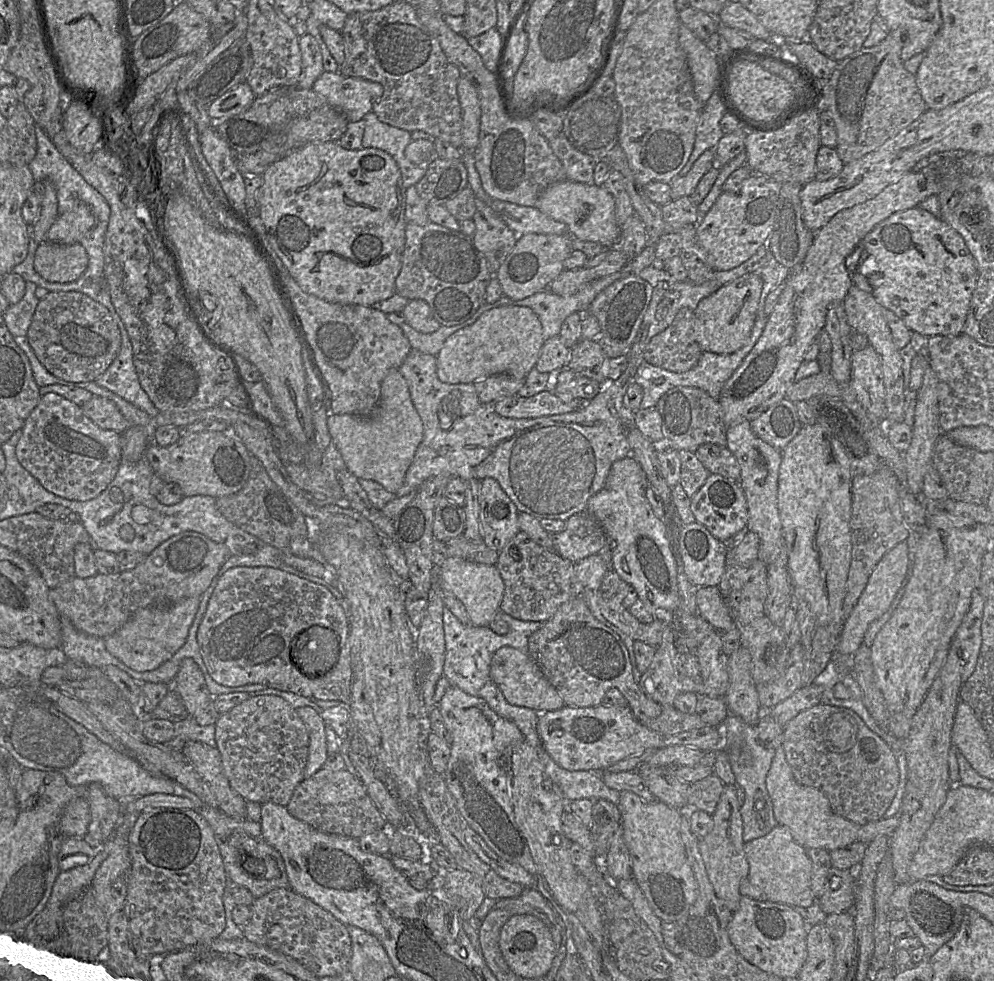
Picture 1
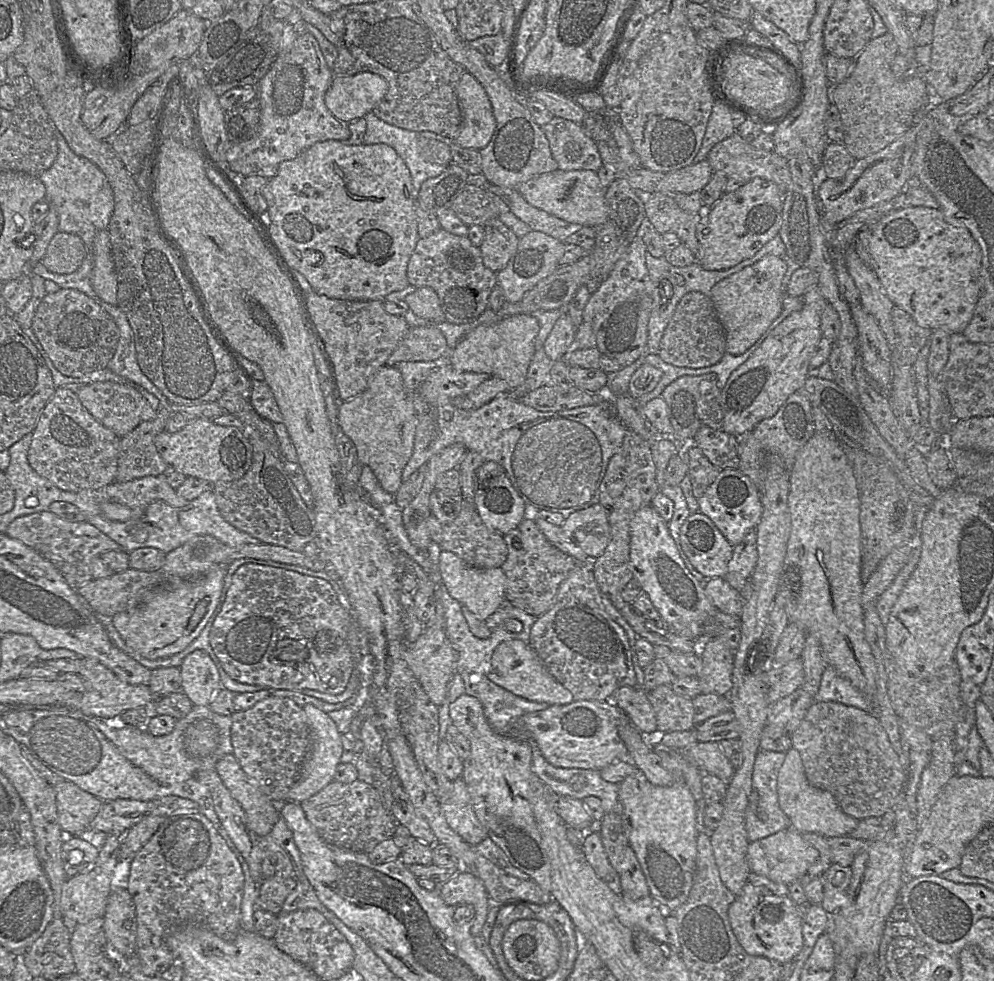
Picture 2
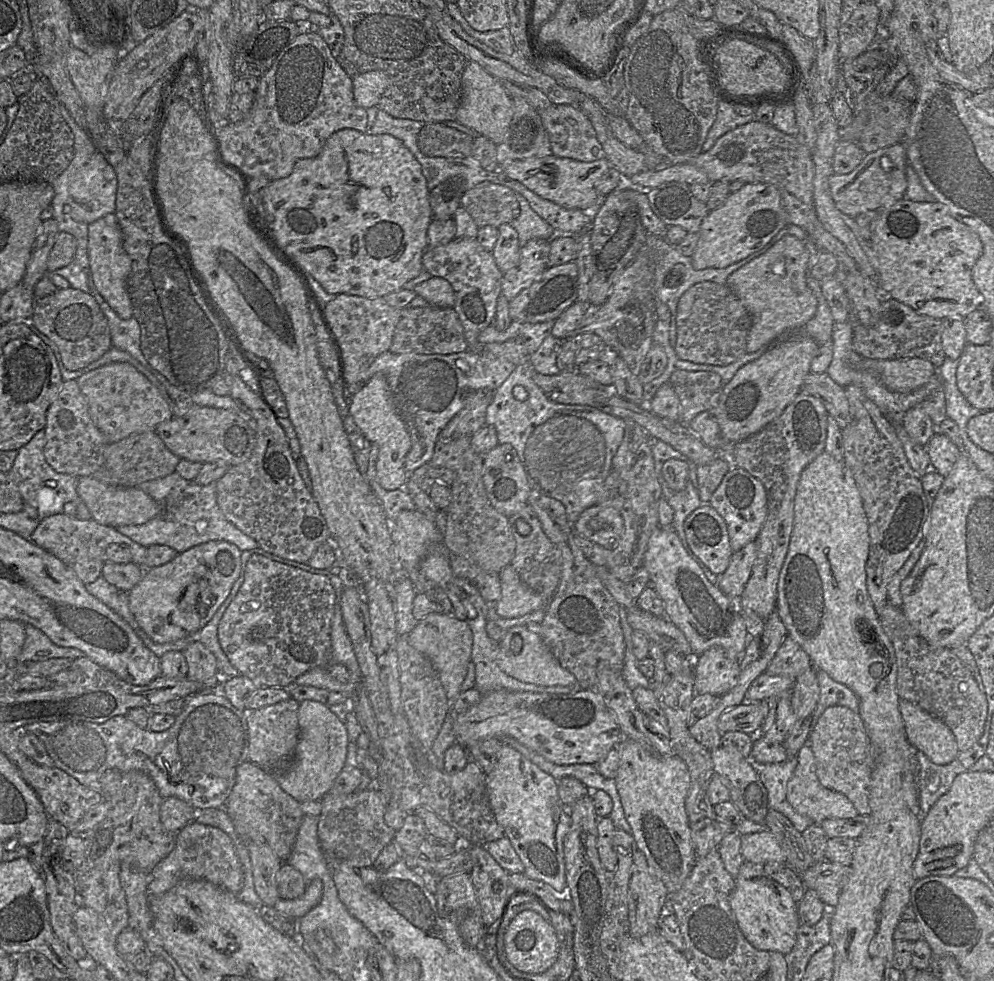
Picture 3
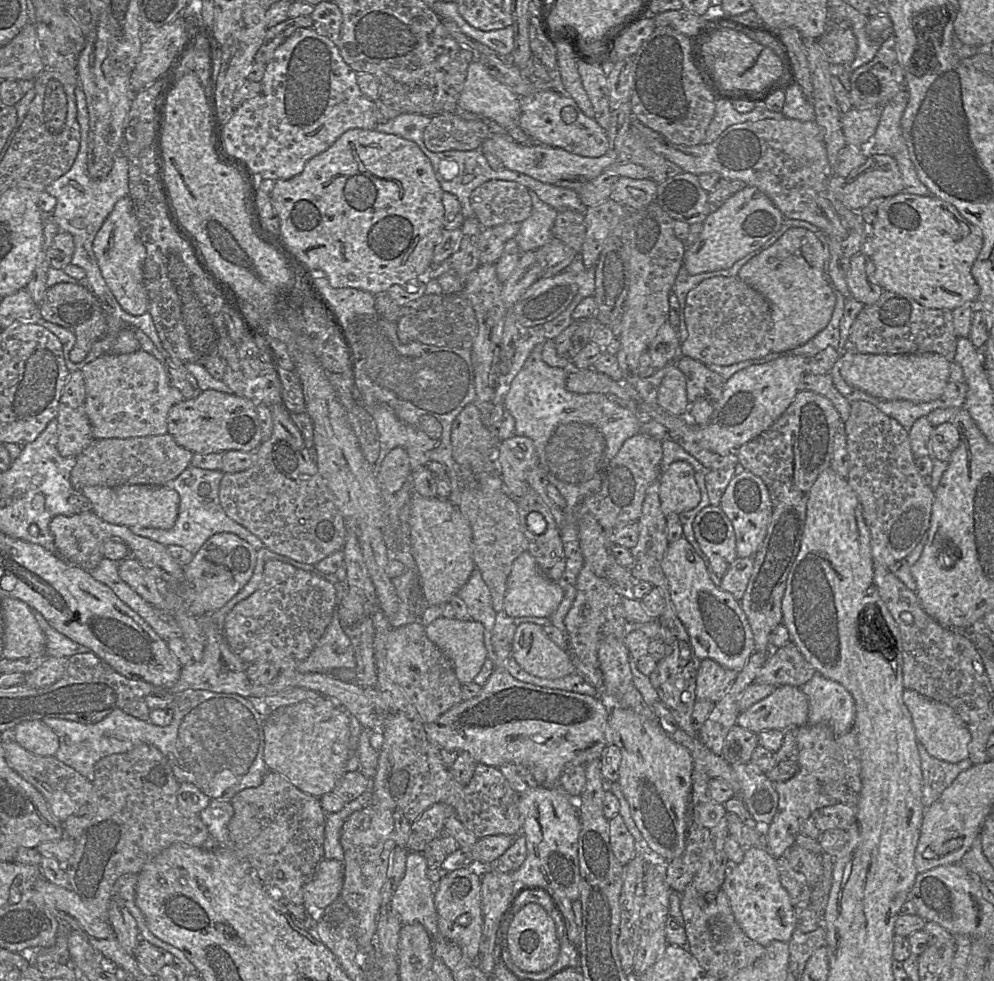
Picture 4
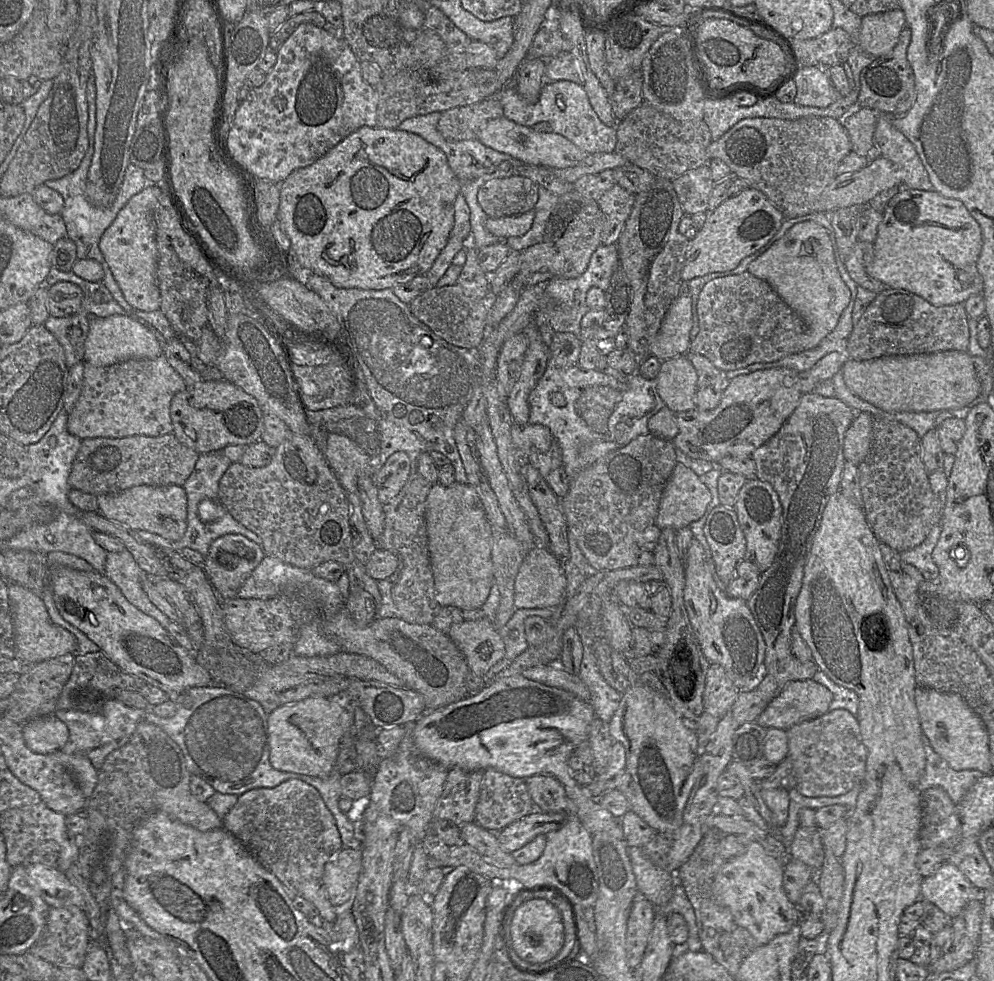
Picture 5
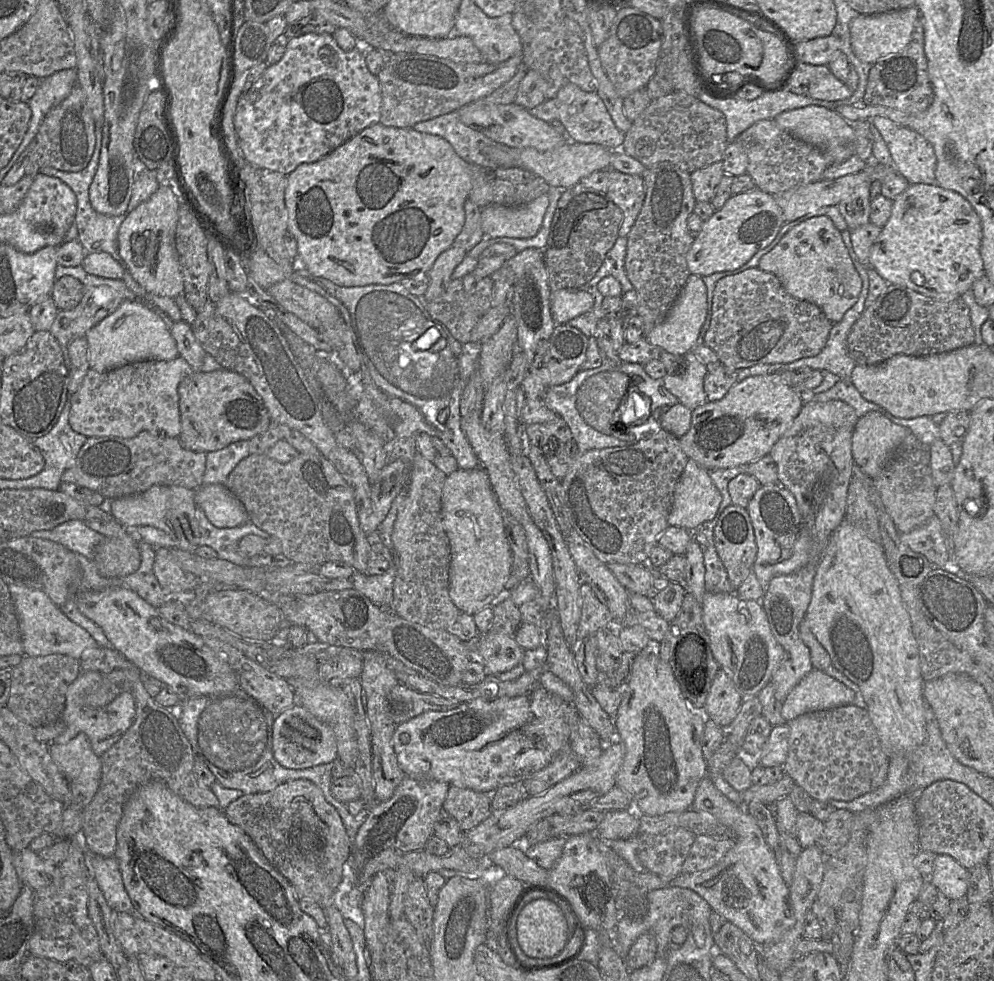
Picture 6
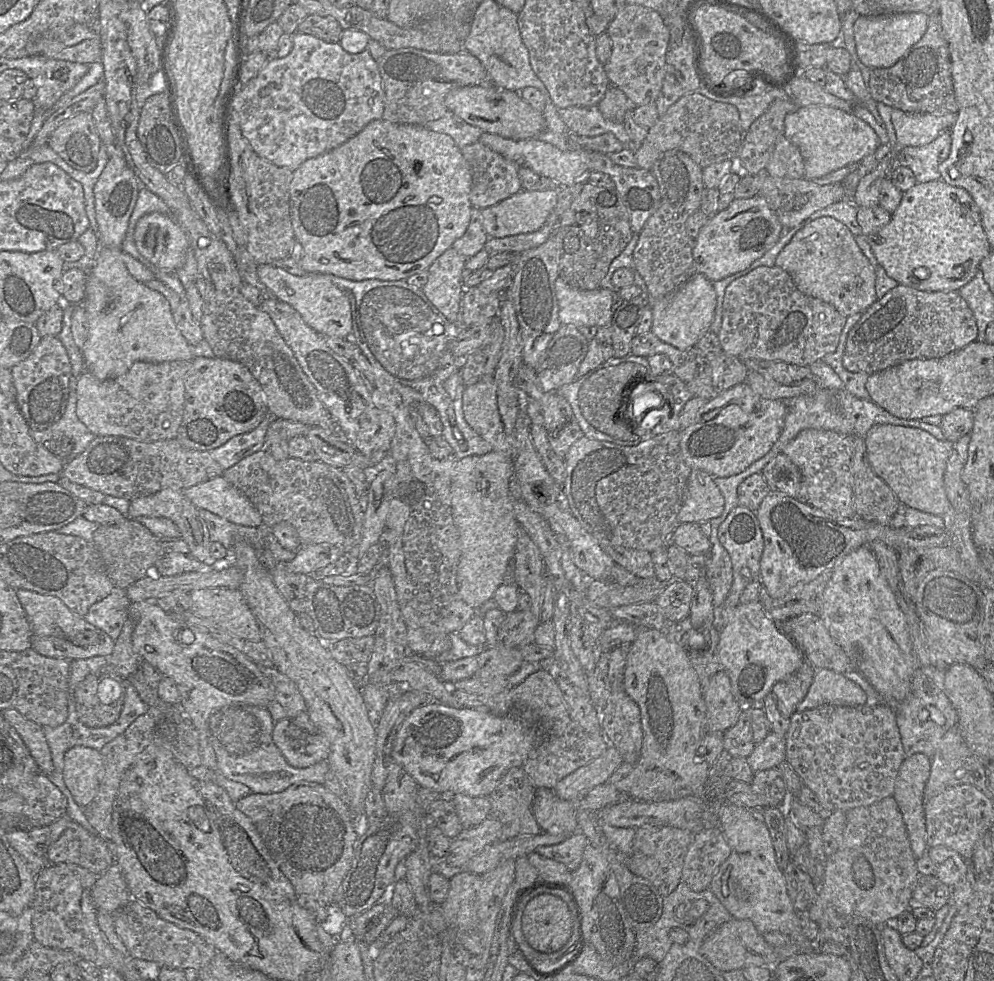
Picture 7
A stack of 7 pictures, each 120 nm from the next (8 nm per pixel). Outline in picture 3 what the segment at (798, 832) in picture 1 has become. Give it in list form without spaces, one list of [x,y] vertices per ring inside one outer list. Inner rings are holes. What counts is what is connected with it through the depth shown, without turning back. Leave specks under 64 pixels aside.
[[[809,744],[802,746],[796,757],[797,766],[786,789],[787,800],[796,812],[809,817],[813,823],[817,824],[825,819],[848,819],[859,815],[852,802],[844,794],[826,788],[820,783],[816,775],[815,757]]]

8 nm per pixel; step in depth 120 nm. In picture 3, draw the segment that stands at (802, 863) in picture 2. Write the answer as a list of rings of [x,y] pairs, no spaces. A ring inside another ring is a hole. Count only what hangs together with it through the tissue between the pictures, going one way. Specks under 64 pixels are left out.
[[[770,830],[741,835],[741,852],[745,861],[755,864],[786,863],[783,849]]]

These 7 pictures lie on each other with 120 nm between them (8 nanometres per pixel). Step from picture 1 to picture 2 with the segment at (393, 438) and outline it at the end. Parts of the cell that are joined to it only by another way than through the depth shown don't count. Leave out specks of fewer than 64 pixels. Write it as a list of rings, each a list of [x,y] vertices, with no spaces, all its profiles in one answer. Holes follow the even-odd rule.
[[[383,365],[364,392],[339,403],[338,422],[354,443],[359,461],[372,469],[385,491],[395,494],[403,484],[402,472],[412,456],[417,427],[417,414],[397,366]]]

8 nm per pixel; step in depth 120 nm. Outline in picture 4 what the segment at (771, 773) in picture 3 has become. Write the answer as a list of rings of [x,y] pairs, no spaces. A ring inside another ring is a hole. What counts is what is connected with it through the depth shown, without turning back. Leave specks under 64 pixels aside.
[[[799,768],[796,774],[786,781],[772,782],[779,800],[777,811],[769,824],[766,836],[766,849],[775,857],[785,856],[789,848],[795,844],[795,838],[800,833],[803,822],[823,807],[836,804],[837,801],[822,793],[820,782],[807,770]]]

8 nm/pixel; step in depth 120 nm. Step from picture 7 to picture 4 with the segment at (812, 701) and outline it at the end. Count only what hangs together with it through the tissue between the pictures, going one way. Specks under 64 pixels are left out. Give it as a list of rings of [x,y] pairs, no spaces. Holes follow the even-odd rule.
[[[781,685],[766,698],[756,702],[745,711],[741,711],[736,724],[756,734],[763,730],[787,730],[808,724],[808,698],[801,688],[791,685]]]

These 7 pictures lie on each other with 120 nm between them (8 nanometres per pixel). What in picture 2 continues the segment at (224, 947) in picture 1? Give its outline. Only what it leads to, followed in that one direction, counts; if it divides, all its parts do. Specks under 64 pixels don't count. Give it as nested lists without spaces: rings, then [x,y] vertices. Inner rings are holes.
[[[220,826],[217,828],[221,837],[237,857],[244,874],[244,887],[240,906],[240,931],[252,932],[254,931],[253,913],[255,911],[255,902],[258,896],[257,884],[251,877],[249,865],[246,859],[240,853],[227,832]]]

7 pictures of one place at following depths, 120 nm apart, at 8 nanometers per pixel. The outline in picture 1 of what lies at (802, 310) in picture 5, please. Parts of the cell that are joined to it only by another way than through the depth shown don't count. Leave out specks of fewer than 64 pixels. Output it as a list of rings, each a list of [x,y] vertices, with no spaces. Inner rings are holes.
[[[756,273],[731,281],[702,299],[693,310],[695,339],[702,352],[731,354],[748,341],[757,318],[763,281]]]

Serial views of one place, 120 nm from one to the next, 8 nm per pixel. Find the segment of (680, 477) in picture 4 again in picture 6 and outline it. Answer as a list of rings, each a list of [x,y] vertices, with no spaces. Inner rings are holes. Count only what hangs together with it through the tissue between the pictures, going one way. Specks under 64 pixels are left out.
[[[688,459],[675,487],[668,525],[695,529],[716,517],[720,503],[721,494],[709,471]]]

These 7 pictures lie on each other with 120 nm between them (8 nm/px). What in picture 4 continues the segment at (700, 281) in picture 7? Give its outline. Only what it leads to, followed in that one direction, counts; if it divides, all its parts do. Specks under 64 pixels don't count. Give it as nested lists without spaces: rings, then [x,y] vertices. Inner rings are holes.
[[[666,321],[648,348],[653,368],[657,371],[674,362],[680,355],[680,345],[676,329]]]

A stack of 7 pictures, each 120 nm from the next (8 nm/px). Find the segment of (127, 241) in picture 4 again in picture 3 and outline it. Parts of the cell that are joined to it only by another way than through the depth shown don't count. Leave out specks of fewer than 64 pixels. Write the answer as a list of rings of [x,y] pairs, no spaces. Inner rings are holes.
[[[109,213],[90,224],[87,250],[97,292],[121,319],[132,318],[133,309],[126,288],[127,278],[131,271],[131,258],[124,249],[123,233],[115,213]]]

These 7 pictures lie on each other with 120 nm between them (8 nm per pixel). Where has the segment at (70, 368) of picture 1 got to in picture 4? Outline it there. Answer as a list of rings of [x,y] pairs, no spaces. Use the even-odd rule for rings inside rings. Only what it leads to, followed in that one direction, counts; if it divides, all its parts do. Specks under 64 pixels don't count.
[[[59,283],[48,288],[39,304],[39,314],[43,320],[74,333],[76,343],[69,353],[69,359],[73,363],[84,360],[92,345],[101,339],[107,331],[106,313],[95,295],[84,285]]]

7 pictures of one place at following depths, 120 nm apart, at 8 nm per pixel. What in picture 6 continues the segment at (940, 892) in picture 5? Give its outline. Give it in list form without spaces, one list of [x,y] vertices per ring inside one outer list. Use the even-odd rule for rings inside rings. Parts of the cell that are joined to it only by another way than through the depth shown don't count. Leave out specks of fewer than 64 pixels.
[[[938,854],[935,856],[934,869],[929,881],[949,900],[955,900],[967,894],[970,870],[964,868],[953,857]]]

